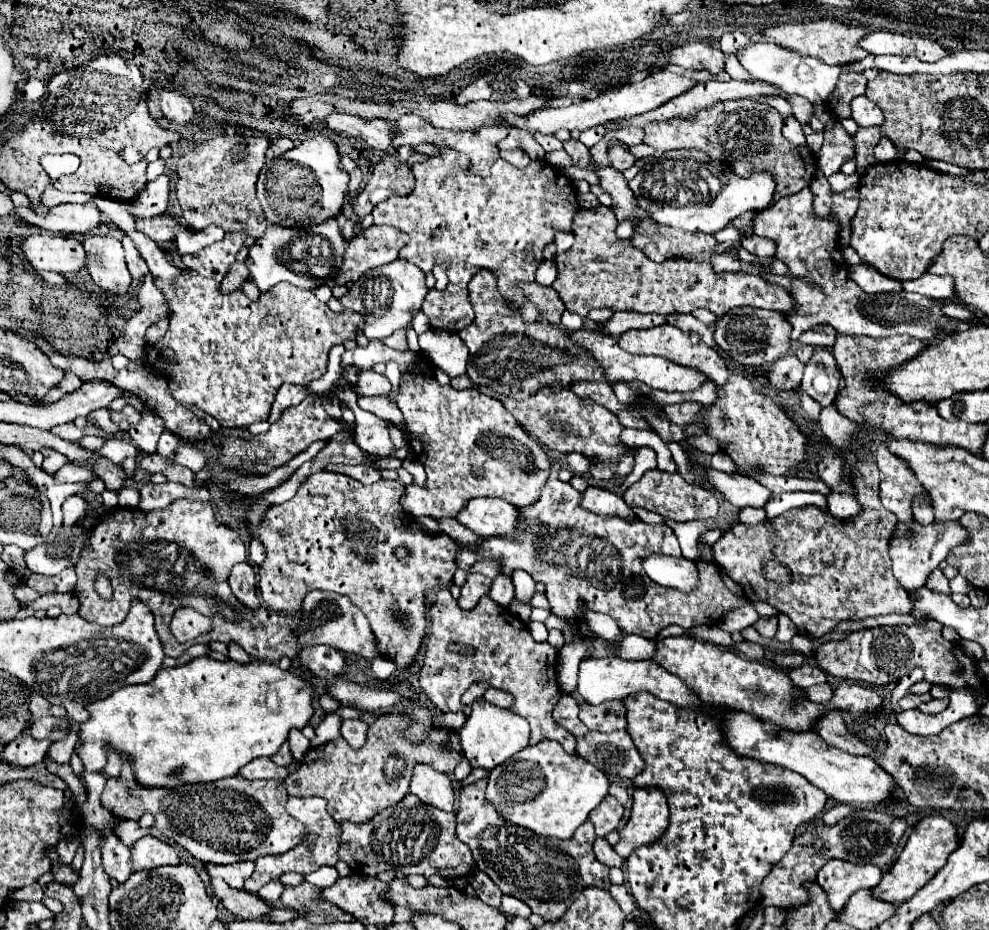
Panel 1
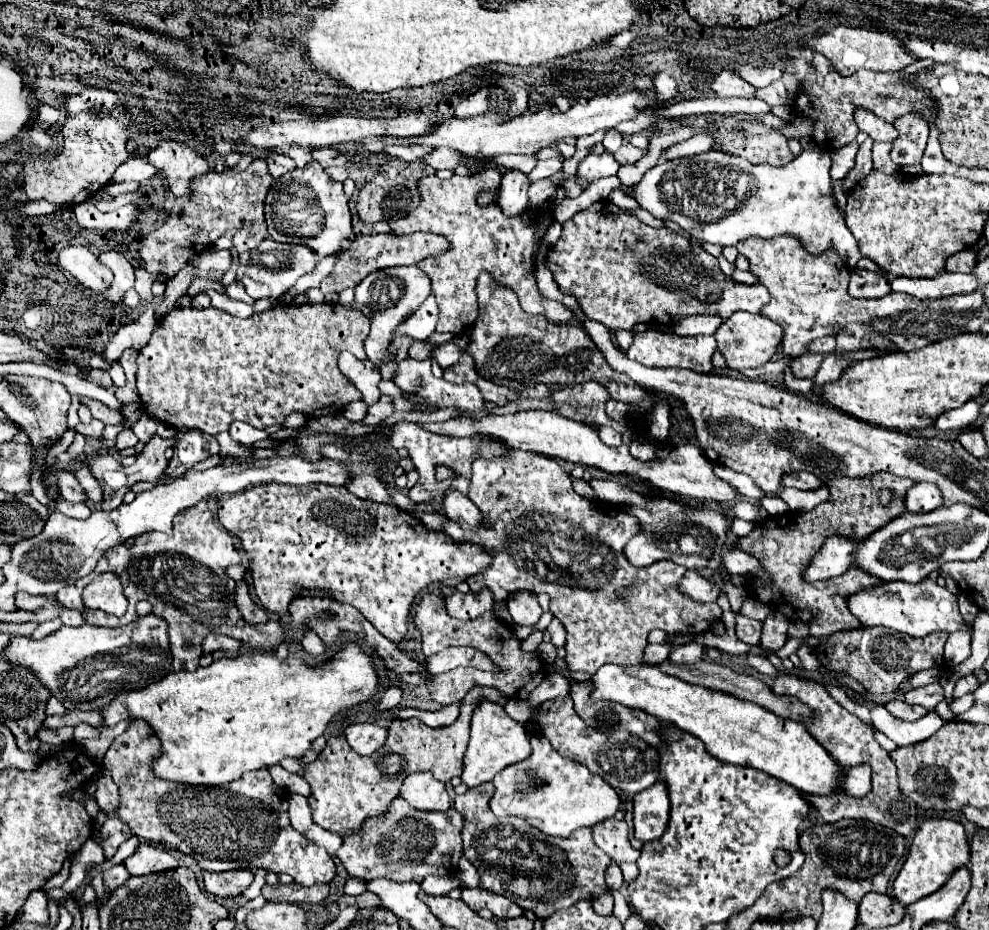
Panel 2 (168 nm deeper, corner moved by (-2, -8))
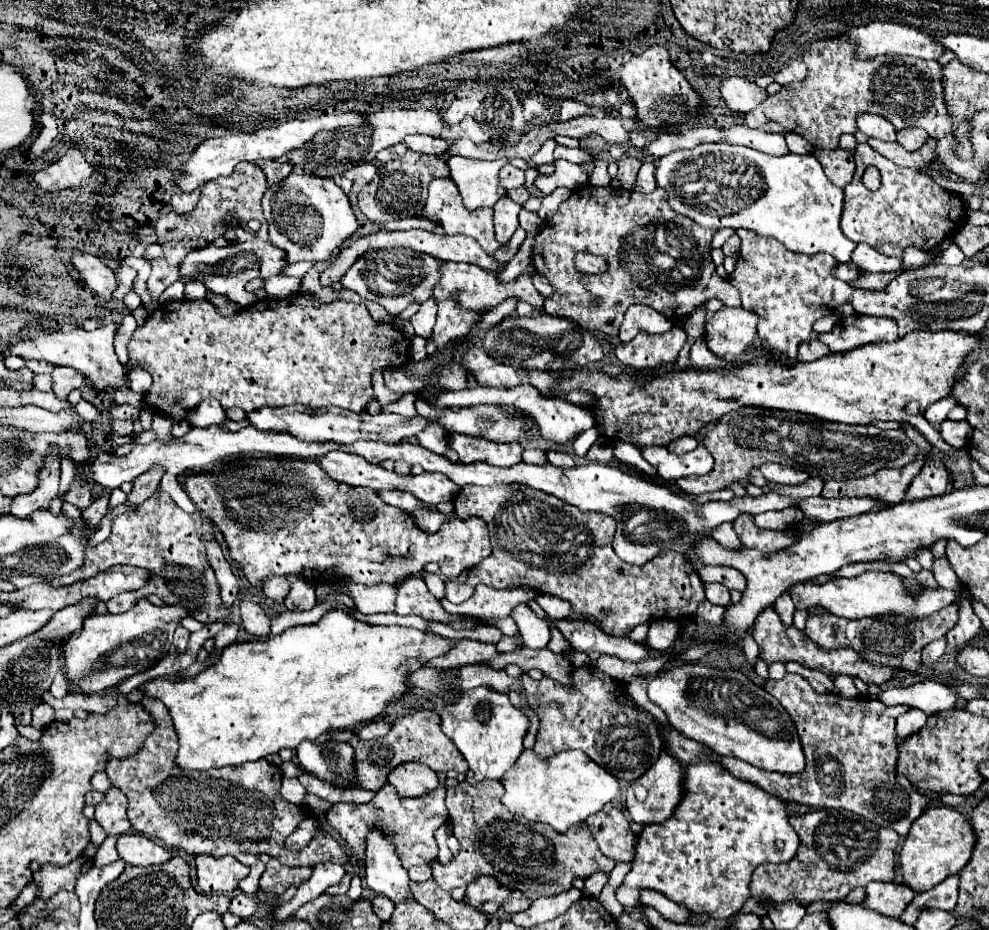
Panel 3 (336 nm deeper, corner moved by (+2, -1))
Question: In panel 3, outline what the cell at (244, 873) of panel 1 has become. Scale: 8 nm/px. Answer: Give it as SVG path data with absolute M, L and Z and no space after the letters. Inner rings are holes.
M196 856L196 878L204 894L234 892L238 888L238 882L248 874L250 868L238 862L234 856Z

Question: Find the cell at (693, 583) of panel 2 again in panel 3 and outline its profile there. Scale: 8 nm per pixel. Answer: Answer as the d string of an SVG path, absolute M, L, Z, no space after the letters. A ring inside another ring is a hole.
M704 584L704 590L706 590L706 598L712 604L720 604L720 606L730 604L730 592L726 590L726 586L722 586L722 584Z

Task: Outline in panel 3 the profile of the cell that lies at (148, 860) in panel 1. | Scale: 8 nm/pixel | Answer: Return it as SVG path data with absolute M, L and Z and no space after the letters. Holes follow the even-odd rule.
M144 834L120 836L116 842L116 850L118 850L120 858L132 866L164 864L172 858L172 854L164 846L156 844L154 840L146 838Z

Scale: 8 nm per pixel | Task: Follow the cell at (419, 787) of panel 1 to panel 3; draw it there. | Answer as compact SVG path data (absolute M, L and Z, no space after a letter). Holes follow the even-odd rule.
M406 762L398 768L394 768L388 776L388 782L404 798L420 798L438 788L436 772L422 766L420 762Z

